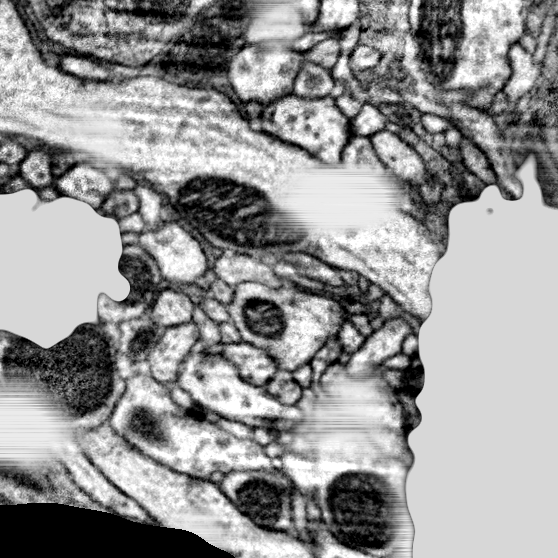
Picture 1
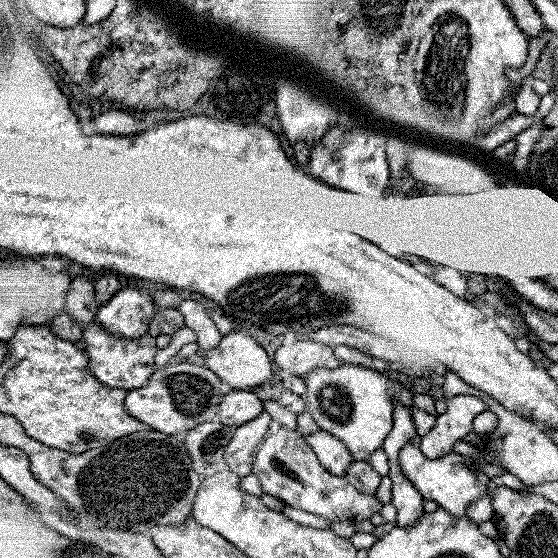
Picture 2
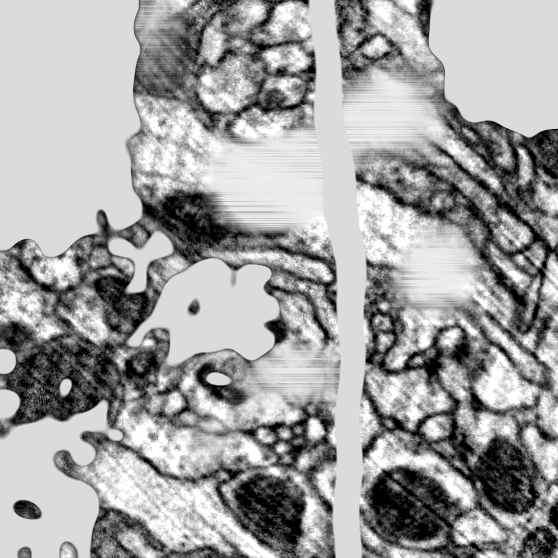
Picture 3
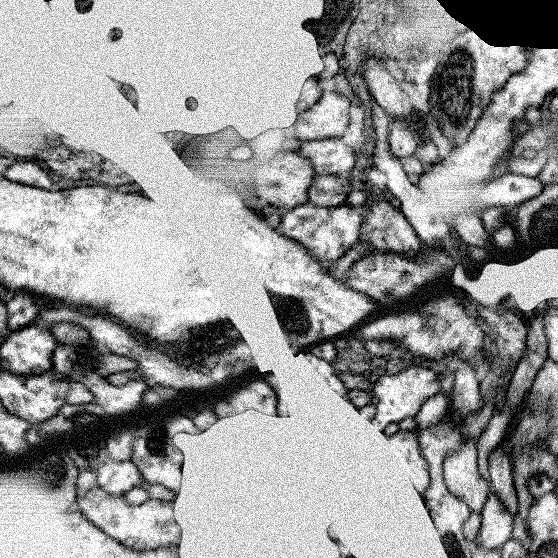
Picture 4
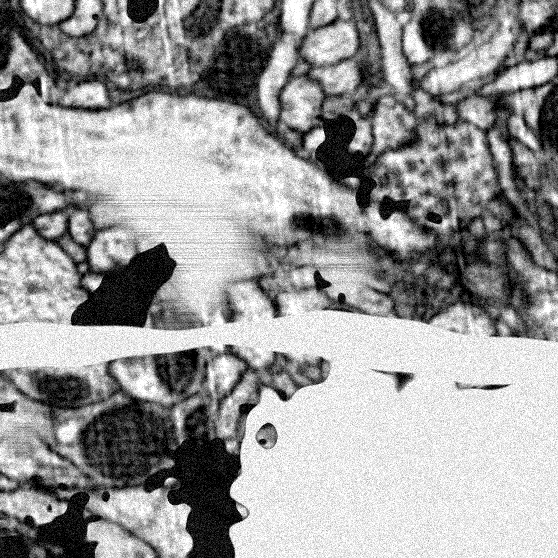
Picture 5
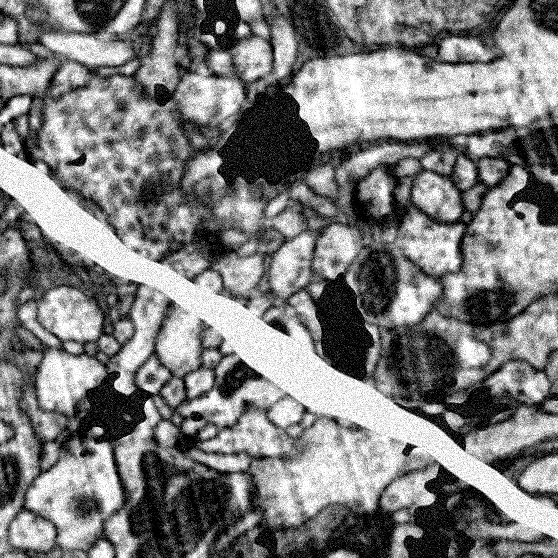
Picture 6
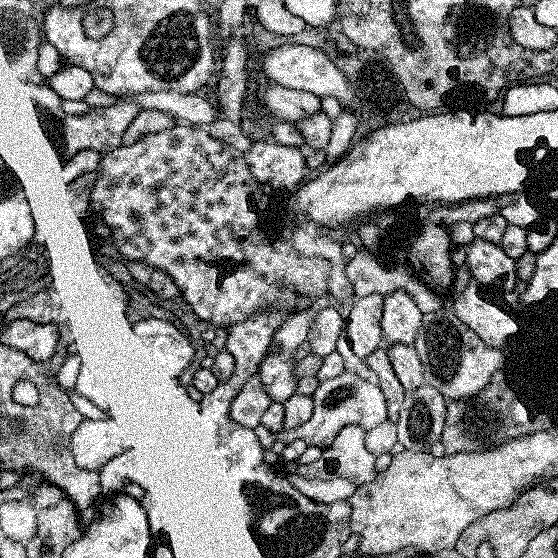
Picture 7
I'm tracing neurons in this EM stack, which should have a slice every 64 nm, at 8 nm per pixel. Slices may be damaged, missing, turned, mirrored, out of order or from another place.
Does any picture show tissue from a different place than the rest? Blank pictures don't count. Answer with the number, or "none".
none

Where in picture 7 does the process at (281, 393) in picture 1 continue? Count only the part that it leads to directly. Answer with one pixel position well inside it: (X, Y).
(273, 419)

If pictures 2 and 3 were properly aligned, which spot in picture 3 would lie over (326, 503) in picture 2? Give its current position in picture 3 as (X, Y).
(253, 415)

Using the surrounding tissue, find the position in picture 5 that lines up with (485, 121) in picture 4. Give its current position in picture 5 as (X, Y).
(502, 14)

